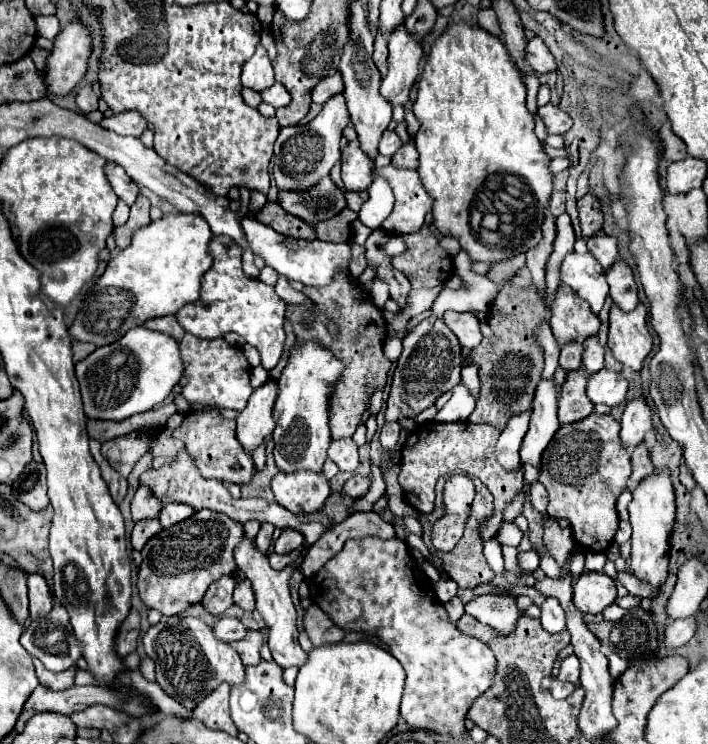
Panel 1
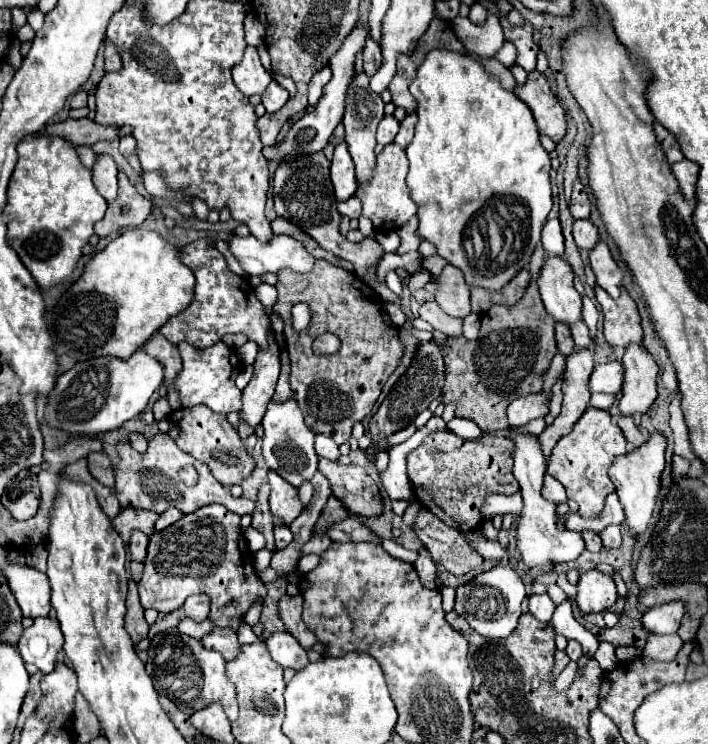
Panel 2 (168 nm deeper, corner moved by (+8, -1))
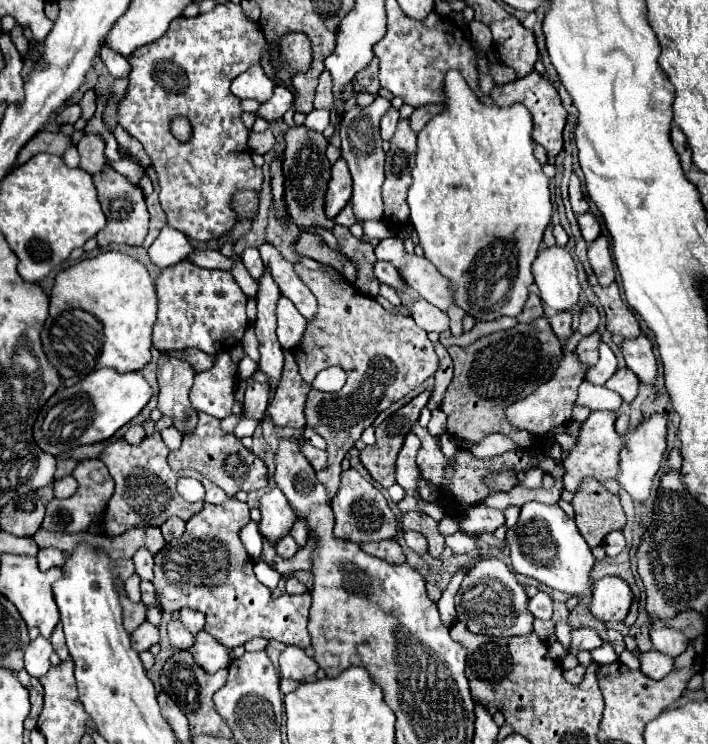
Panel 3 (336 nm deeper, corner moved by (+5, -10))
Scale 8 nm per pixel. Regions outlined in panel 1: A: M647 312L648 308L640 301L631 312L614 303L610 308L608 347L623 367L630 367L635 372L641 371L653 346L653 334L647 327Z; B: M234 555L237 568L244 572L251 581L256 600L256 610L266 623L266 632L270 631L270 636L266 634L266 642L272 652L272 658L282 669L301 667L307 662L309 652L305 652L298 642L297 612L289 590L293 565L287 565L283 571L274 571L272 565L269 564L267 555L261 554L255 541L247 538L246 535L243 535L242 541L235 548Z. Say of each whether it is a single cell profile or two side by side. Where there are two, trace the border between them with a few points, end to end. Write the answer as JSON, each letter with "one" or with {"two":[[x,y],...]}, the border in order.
{"A":"one","B":"one"}

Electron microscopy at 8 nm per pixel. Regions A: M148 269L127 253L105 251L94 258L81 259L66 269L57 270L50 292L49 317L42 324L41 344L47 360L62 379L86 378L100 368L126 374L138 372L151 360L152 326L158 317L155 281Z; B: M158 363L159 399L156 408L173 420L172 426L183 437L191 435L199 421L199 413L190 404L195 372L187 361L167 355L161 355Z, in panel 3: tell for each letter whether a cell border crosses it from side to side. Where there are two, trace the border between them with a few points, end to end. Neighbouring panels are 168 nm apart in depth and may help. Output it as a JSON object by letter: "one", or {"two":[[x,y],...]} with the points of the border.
{"A":"one","B":"one"}

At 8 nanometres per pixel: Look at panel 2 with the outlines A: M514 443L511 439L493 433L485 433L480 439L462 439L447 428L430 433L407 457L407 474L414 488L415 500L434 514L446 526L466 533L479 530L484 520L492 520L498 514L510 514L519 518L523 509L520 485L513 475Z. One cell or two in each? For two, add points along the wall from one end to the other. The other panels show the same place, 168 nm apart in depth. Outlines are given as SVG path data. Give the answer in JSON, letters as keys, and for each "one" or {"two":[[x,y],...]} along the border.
{"A":{"two":[[519,492],[491,494],[485,500],[480,510],[484,519]]}}

